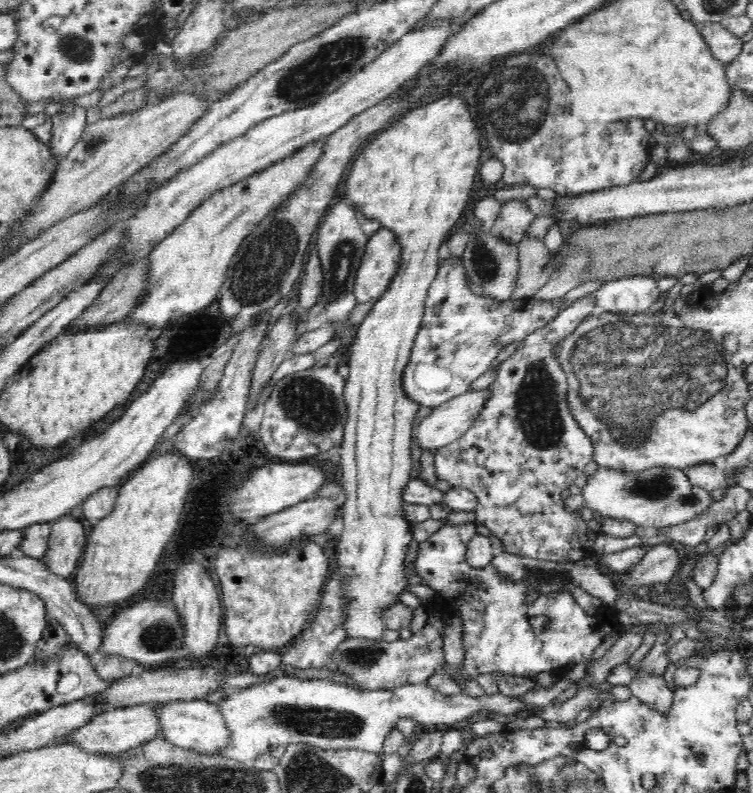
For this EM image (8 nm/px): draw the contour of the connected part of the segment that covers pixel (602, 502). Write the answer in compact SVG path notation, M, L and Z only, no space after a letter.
M600 467L588 478L583 488L585 506L606 518L630 520L647 530L676 526L706 513L714 503L712 494L693 486L685 471L671 467L655 467L640 473L623 474Z

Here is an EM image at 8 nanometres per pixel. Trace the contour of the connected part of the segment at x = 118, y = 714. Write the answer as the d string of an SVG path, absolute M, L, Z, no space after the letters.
M146 703L141 705L132 705L129 707L110 708L98 717L92 718L86 726L74 730L66 738L78 743L81 747L93 754L114 754L120 755L139 744L150 742L157 739L162 732L162 719L158 715L156 703Z

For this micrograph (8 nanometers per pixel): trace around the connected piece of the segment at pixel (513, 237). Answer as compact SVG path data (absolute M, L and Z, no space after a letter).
M510 200L502 205L498 218L489 226L489 233L498 240L517 245L527 236L534 218L525 200Z

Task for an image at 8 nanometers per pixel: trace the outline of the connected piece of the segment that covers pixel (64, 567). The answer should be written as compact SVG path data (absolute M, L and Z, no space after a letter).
M78 512L62 515L51 524L49 550L42 558L44 565L72 582L86 547L86 538Z

